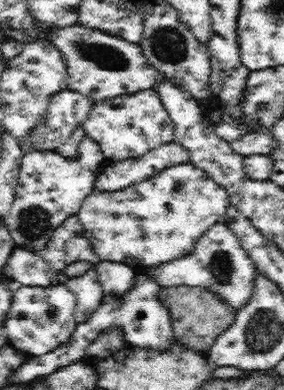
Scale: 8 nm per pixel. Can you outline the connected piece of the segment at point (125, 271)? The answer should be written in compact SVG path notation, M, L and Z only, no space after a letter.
M99 261L95 265L95 273L103 287L103 292L115 297L122 297L135 284L135 275L139 271L117 261Z

